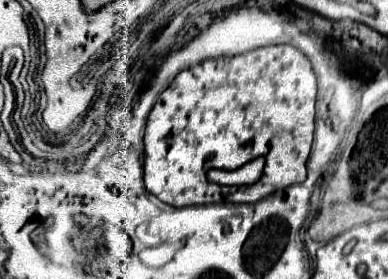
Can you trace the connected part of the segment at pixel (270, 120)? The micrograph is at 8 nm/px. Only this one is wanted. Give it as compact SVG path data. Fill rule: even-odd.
M293 43L269 45L235 57L217 57L181 71L159 95L149 113L145 131L145 185L147 191L173 207L207 203L255 203L279 189L303 183L307 179L305 161L313 141L317 81L309 59ZM265 157L265 173L255 185L227 189L207 181L211 163L251 161Z

